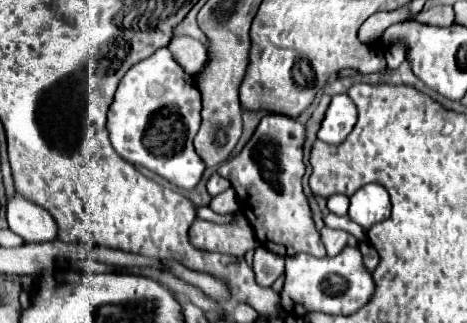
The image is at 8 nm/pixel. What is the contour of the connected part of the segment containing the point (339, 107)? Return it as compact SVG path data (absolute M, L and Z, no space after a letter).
M347 94L333 96L325 120L319 130L319 140L327 144L341 144L357 122L355 102Z

